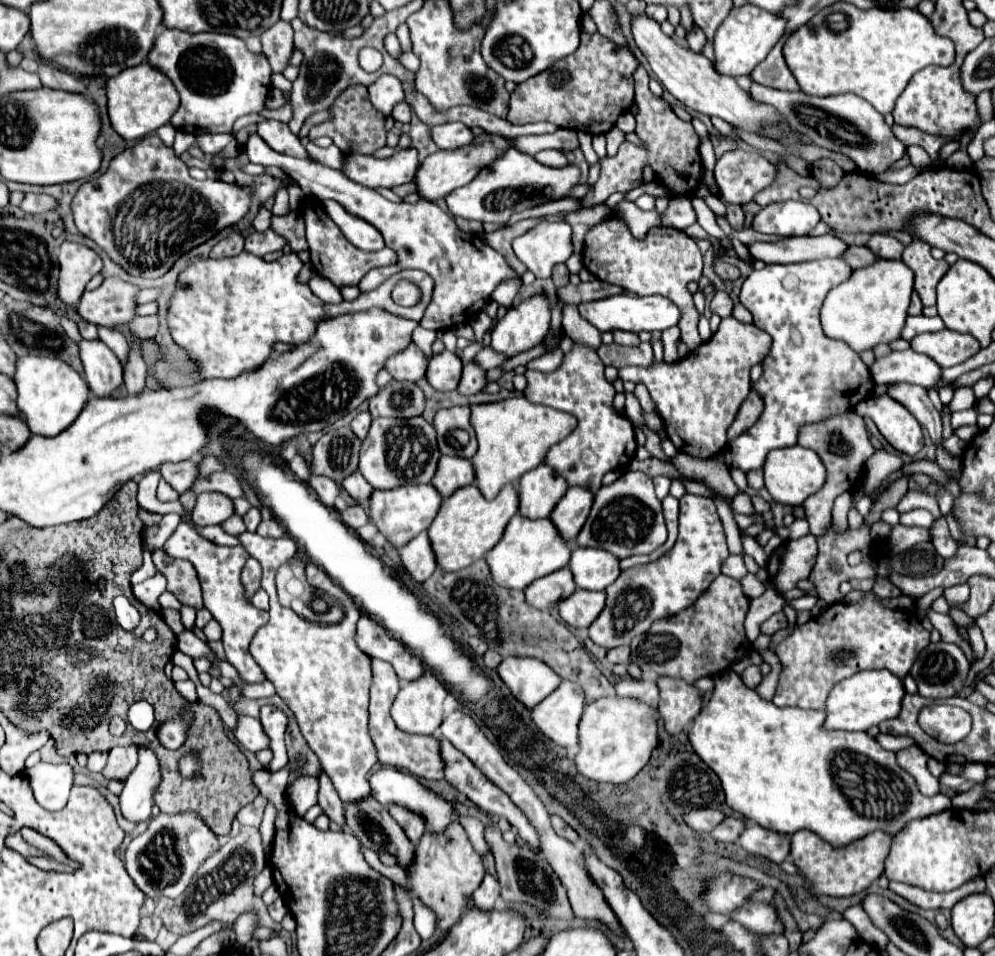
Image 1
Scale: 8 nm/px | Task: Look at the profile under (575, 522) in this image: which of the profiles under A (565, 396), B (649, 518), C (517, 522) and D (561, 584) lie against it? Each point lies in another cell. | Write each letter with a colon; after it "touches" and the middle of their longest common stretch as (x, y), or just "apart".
A: touches (583, 487)
B: touches (585, 519)
C: touches (559, 531)
D: apart

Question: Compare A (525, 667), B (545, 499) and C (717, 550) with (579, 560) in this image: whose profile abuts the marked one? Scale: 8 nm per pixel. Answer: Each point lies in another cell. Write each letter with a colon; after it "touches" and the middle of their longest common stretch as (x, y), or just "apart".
A: apart
B: apart
C: touches (613, 581)

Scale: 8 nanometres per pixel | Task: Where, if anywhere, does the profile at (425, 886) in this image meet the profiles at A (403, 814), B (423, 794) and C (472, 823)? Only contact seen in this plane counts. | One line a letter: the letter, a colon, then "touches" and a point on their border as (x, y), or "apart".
A: touches (421, 837)
B: touches (441, 831)
C: touches (468, 837)

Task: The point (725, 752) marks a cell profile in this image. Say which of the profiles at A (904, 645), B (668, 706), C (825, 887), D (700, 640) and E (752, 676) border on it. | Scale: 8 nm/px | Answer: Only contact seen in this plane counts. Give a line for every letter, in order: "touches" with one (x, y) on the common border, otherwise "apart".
A: touches (796, 707)
B: touches (694, 718)
C: touches (846, 844)
D: touches (720, 672)
E: touches (744, 684)

